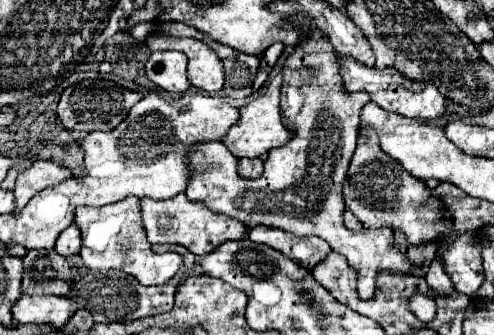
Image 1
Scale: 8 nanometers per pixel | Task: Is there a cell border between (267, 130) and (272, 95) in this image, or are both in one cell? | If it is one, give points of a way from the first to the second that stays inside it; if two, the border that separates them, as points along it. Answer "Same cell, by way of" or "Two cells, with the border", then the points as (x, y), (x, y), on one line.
Same cell, by way of (271, 134)

